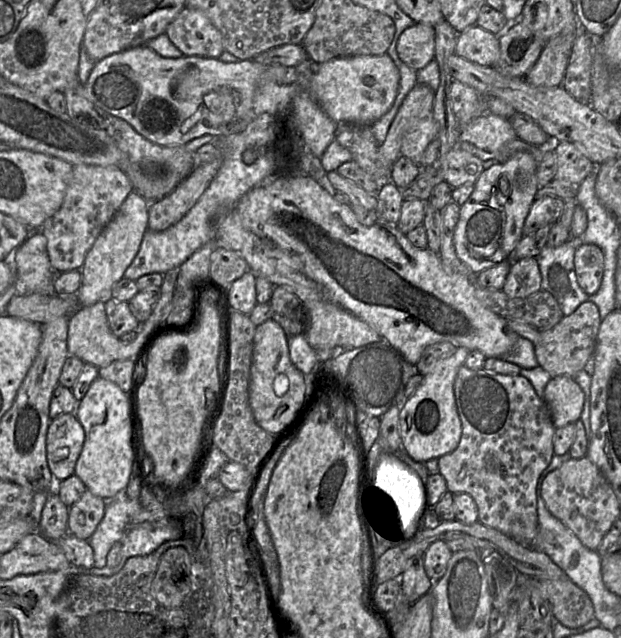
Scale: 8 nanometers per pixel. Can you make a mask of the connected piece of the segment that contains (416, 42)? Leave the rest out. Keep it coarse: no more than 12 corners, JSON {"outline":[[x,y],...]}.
{"outline":[[415,23],[397,43],[401,61],[415,71],[435,54],[434,27]]}

